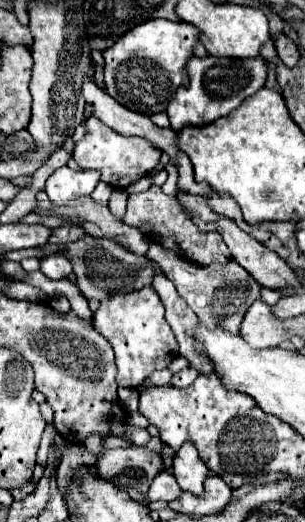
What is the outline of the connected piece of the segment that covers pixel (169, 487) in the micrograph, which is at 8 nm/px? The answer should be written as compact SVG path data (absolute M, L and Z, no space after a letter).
M163 471L161 475L157 475L153 479L153 485L151 485L151 489L149 489L147 495L149 495L149 501L163 499L163 501L169 503L169 501L173 501L173 499L177 499L181 495L181 489L179 489L175 477L171 473Z

